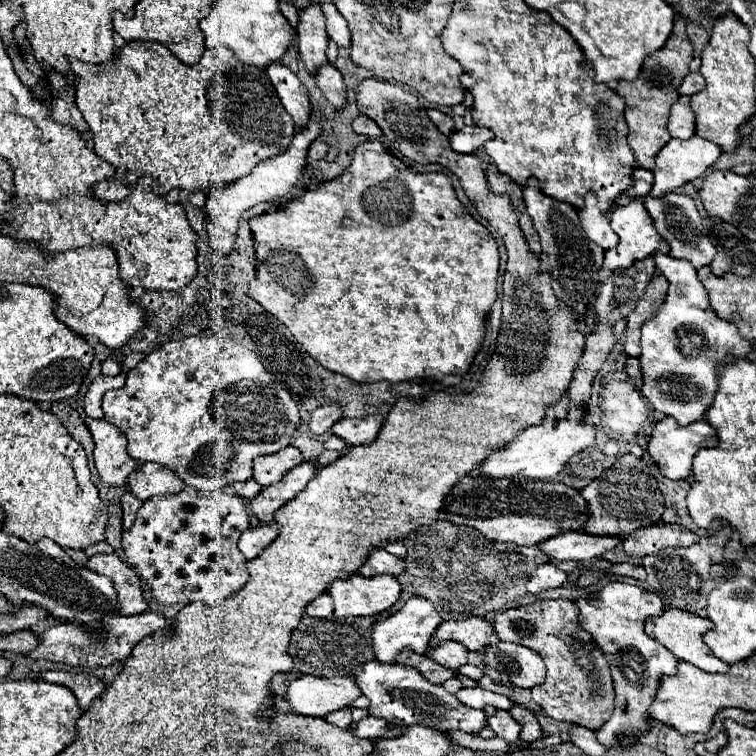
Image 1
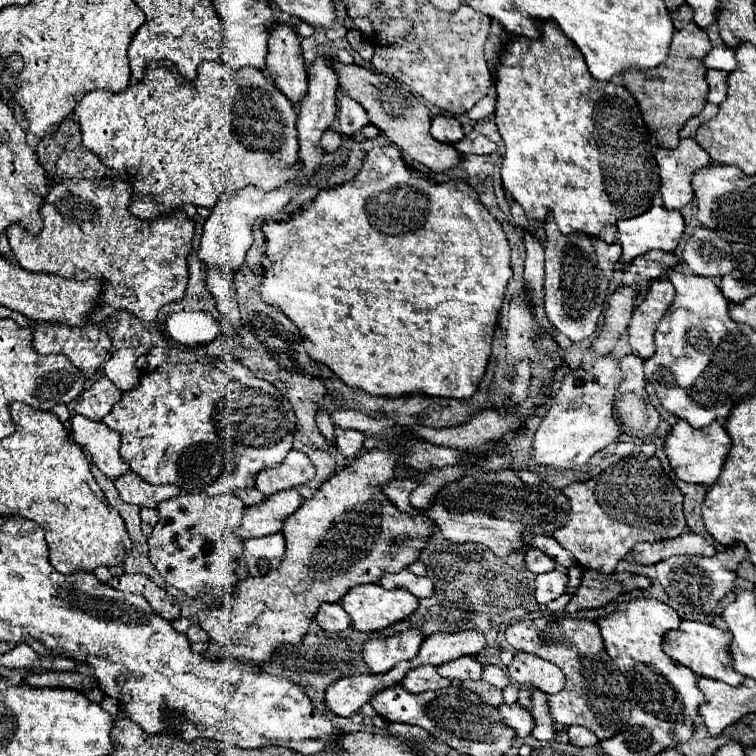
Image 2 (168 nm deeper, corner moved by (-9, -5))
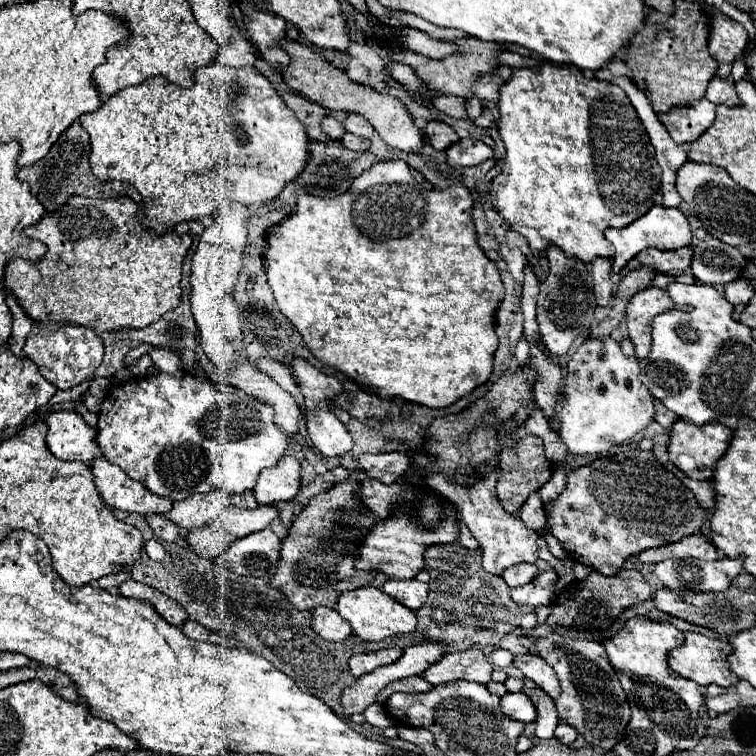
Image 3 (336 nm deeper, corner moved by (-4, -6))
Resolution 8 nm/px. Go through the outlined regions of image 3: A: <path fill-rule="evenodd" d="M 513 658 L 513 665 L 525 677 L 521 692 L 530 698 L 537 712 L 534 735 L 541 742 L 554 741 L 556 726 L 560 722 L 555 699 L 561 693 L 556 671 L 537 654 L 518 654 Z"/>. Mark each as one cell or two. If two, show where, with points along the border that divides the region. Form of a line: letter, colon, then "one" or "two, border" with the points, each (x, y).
A: two, border (525, 678), (532, 680), (554, 700)

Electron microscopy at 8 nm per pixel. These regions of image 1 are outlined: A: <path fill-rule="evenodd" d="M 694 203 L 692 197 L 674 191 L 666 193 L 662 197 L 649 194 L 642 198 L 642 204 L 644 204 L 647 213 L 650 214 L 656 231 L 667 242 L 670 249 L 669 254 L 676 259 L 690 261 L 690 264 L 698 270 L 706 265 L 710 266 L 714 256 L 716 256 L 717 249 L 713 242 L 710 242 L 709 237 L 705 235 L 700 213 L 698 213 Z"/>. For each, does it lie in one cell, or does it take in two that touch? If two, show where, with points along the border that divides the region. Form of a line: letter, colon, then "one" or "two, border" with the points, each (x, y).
A: one

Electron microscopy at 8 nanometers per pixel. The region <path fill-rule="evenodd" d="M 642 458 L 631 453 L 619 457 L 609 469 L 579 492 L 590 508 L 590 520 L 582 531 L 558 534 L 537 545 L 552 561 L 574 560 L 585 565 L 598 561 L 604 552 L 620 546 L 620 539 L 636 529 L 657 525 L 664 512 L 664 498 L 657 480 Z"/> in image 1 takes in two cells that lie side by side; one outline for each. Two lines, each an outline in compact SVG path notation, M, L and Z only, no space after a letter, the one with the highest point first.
M631 453L619 457L609 469L594 479L590 485L579 492L590 508L590 520L583 525L583 532L591 536L628 536L636 529L657 525L664 512L664 498L658 489L657 480L642 458Z
M583 531L558 534L537 545L552 561L574 560L585 565L600 560L604 552L617 546L617 536L591 536Z

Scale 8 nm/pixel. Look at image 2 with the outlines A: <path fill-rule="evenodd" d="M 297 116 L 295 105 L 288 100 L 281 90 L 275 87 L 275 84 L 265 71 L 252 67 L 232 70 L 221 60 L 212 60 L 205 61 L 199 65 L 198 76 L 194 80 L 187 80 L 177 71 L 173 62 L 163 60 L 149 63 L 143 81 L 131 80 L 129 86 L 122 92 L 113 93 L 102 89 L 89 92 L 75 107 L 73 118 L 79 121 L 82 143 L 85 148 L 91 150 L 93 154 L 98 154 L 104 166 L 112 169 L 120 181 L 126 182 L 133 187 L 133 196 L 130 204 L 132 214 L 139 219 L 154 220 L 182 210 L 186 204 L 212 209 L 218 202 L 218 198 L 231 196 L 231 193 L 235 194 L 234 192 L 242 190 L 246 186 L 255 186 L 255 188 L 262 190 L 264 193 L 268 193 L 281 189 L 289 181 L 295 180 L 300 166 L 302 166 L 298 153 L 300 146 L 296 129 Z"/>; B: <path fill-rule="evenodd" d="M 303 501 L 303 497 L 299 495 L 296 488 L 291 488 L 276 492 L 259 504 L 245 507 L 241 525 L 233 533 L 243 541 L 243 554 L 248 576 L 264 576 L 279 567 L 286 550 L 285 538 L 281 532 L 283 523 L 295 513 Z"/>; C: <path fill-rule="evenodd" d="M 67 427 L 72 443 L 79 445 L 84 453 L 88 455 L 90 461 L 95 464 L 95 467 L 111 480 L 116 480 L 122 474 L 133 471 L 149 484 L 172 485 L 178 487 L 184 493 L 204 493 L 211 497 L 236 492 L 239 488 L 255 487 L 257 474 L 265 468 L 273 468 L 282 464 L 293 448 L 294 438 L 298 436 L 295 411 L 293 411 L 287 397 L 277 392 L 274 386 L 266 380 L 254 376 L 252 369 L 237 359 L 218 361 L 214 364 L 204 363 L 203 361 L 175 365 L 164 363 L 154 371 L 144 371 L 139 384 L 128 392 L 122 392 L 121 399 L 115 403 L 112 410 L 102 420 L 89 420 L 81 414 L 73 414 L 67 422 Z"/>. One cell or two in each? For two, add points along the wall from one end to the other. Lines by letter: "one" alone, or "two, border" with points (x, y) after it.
A: one
B: two, border (280, 532), (250, 537), (243, 541)
C: two, border (99, 421), (102, 421), (119, 435), (118, 454), (130, 470)

